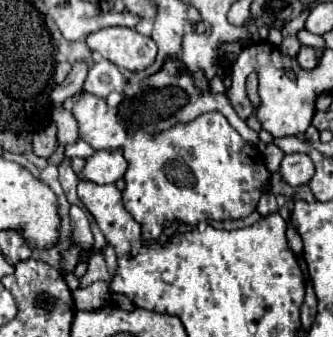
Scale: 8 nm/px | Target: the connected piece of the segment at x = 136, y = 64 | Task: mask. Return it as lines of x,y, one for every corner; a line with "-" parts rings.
122,26
98,30
86,38
86,44
90,46
90,50
100,52
118,68
130,72
140,72
152,66
158,52
152,38

